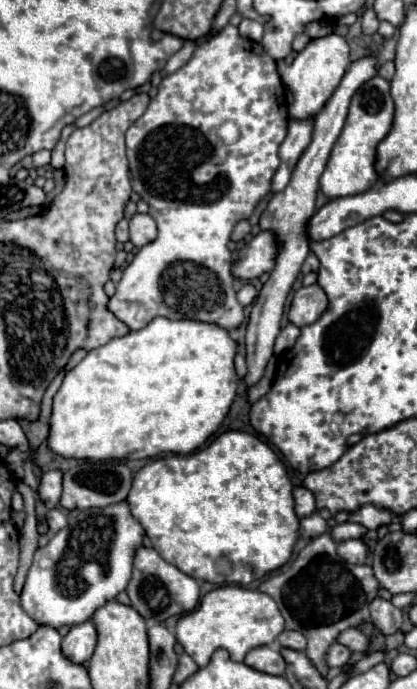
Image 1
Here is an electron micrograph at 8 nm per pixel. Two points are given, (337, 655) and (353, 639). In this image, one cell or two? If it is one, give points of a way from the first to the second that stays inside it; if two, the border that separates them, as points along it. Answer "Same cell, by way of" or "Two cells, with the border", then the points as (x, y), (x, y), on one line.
Two cells, with the border (336, 643), (346, 646), (352, 653)

